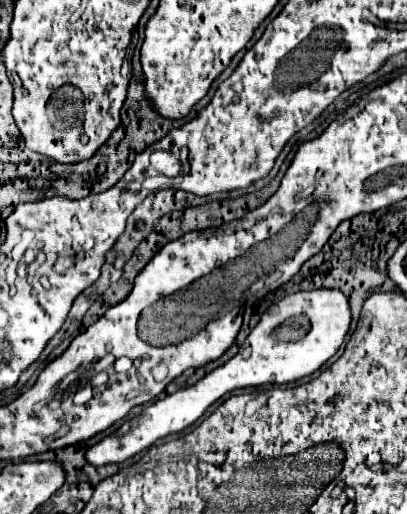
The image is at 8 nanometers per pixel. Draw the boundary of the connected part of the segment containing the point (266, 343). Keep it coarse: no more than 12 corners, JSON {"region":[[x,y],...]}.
{"region":[[337,288],[285,296],[229,362],[87,450],[105,466],[235,388],[311,376],[351,326]]}

